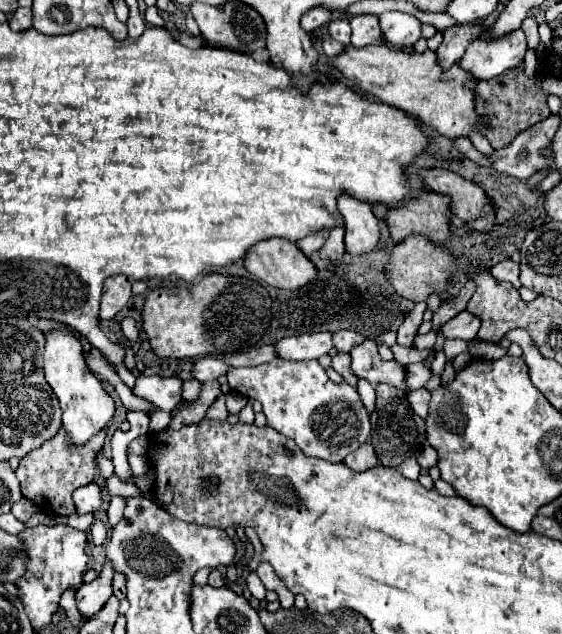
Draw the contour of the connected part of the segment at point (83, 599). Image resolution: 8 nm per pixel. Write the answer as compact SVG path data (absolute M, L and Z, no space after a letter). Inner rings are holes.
M106 562L98 580L94 580L90 584L82 584L76 590L76 606L78 606L78 612L82 618L92 618L108 602L108 598L112 596L112 586L110 586L112 576L114 576L114 570L112 570L110 562Z

